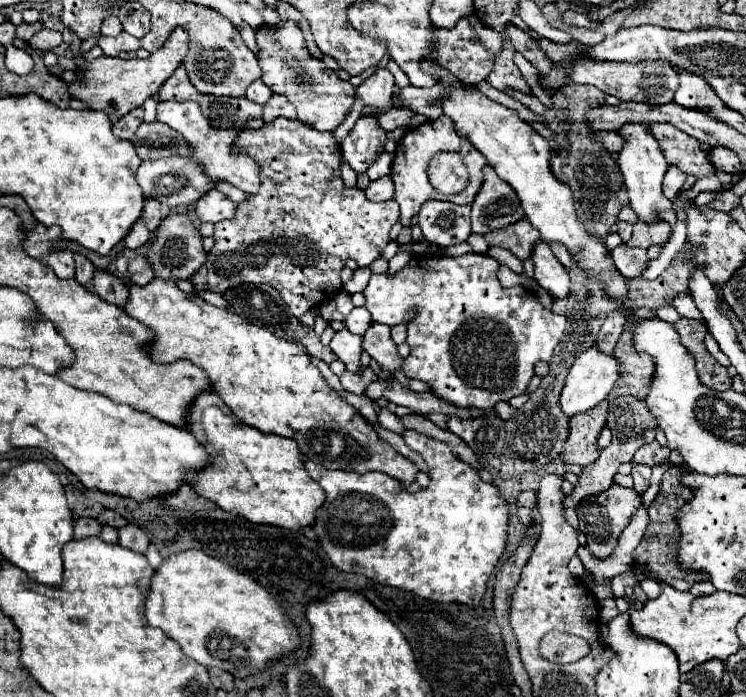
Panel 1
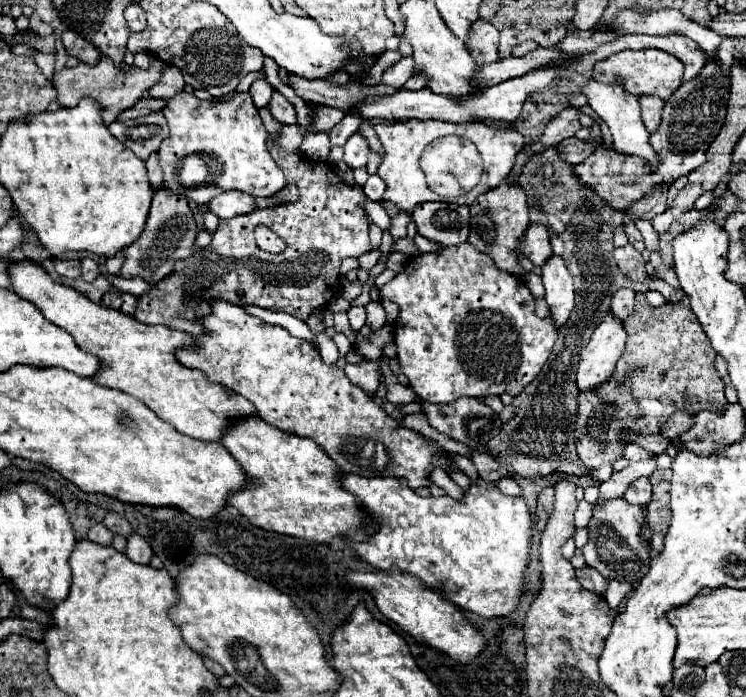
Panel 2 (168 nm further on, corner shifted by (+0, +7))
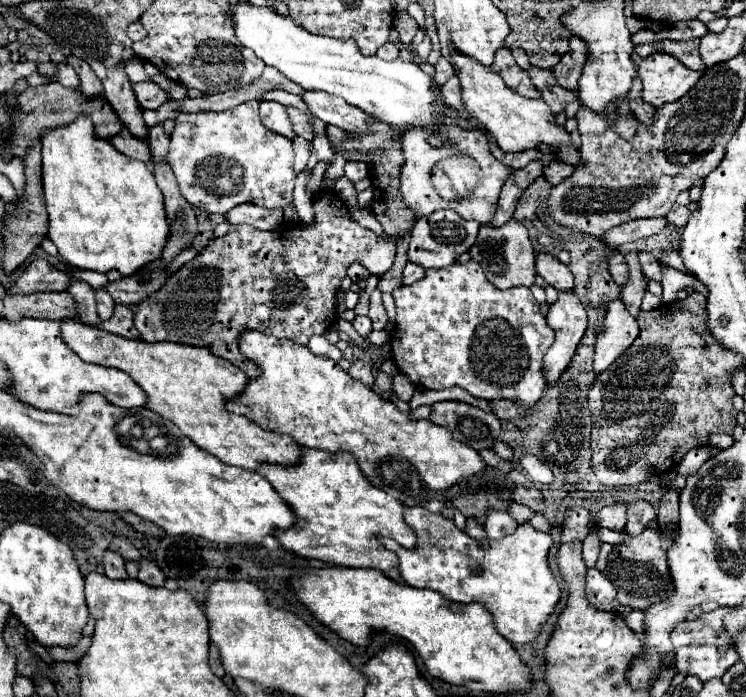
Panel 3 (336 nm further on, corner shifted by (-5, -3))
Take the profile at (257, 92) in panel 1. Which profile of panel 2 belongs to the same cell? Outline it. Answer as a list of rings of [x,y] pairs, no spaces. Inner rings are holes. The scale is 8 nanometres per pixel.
[[[255,80],[255,82],[251,84],[249,94],[251,94],[253,104],[255,104],[257,108],[265,108],[265,106],[271,102],[273,86],[271,86],[267,80]]]

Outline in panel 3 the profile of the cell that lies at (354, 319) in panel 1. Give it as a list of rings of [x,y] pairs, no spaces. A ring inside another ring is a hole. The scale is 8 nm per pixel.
[[[356,316],[354,322],[352,322],[354,330],[360,334],[360,336],[368,336],[372,332],[372,324],[368,320],[368,316]]]

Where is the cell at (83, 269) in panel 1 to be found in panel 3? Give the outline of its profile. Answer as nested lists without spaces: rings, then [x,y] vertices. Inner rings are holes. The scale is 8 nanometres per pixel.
[[[98,288],[98,290],[96,290],[96,306],[98,306],[98,316],[100,316],[100,320],[108,320],[108,318],[112,316],[114,300],[112,300],[112,296],[110,296],[104,288]]]

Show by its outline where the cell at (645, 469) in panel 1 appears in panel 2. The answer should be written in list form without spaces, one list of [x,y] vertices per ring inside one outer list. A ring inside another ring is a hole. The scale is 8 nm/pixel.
[[[639,478],[625,490],[623,498],[635,506],[647,506],[651,502],[651,482],[647,478]]]

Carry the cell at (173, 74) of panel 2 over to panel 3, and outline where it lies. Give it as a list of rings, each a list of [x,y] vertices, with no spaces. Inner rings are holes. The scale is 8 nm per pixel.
[[[148,80],[134,84],[134,94],[142,108],[158,108],[170,100],[170,94],[166,90],[162,90],[156,82],[148,82]]]

